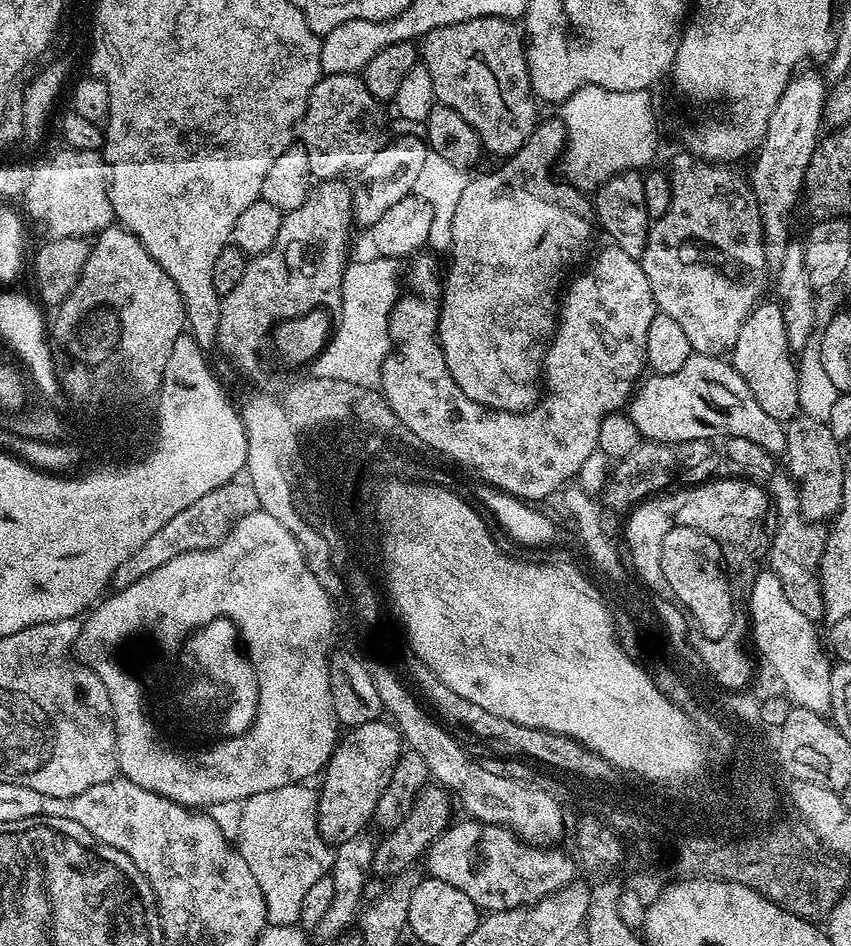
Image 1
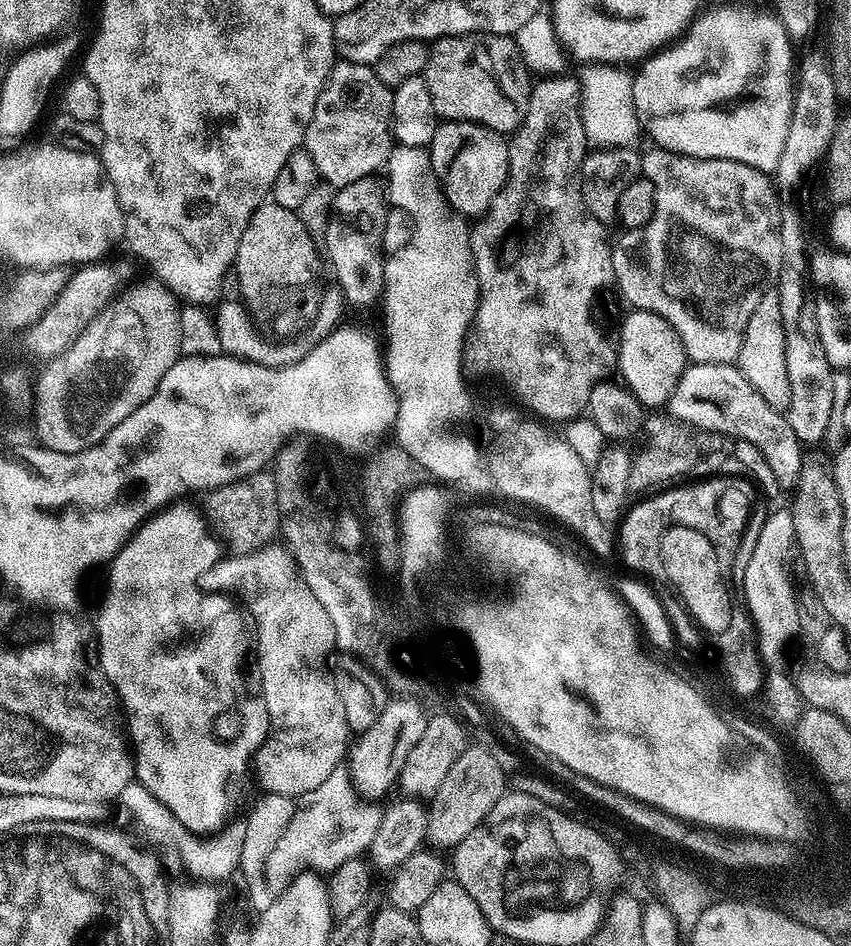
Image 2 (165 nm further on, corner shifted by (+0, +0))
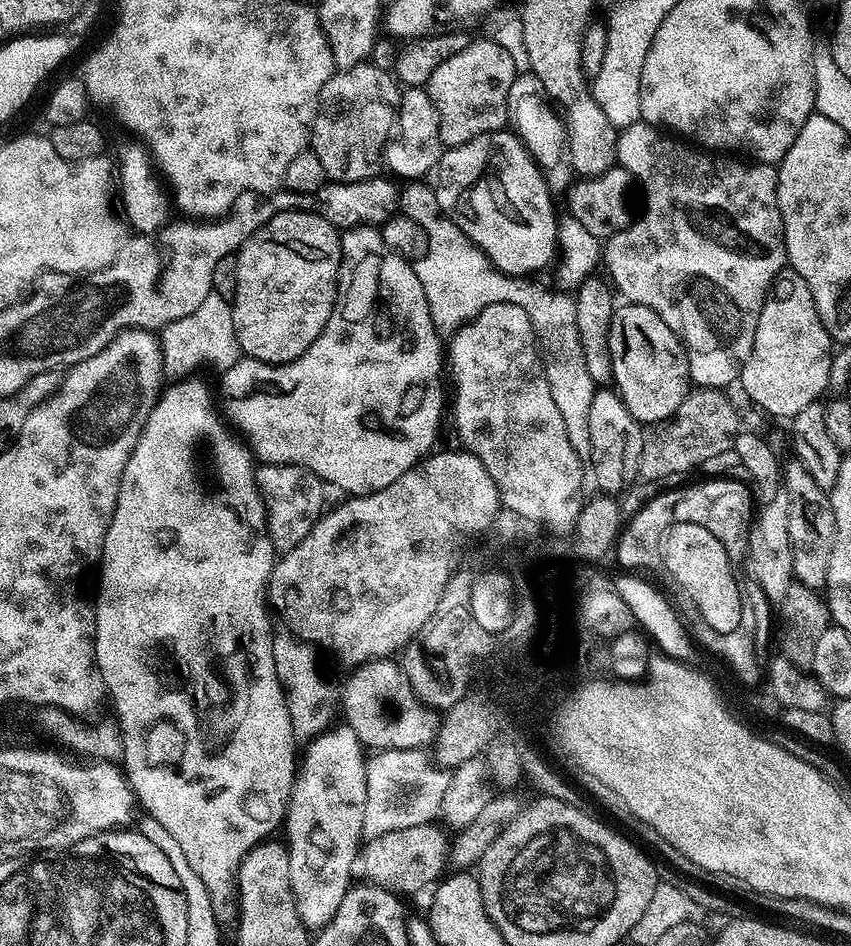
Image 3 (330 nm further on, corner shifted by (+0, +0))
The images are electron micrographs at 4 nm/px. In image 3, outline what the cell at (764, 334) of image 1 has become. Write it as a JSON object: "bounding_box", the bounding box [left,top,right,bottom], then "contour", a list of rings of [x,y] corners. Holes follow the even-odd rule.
{"bounding_box":[738,266,834,417],"contour":[[[785,266],[774,278],[762,314],[758,314],[754,346],[740,371],[738,388],[762,411],[772,416],[794,417],[798,410],[806,410],[806,406],[817,403],[820,395],[829,391],[833,355],[834,341],[828,337],[826,326],[822,326],[822,318],[818,318],[806,278]]]}

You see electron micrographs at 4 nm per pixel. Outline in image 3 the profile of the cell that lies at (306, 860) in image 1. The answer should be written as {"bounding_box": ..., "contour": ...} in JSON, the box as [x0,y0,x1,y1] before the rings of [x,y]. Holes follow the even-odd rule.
{"bounding_box":[365,748,450,837],"contour":[[[386,748],[367,757],[365,770],[365,837],[390,834],[390,830],[406,830],[406,826],[430,824],[440,816],[440,806],[448,789],[450,776],[443,767],[433,763],[427,751],[419,748]]]}

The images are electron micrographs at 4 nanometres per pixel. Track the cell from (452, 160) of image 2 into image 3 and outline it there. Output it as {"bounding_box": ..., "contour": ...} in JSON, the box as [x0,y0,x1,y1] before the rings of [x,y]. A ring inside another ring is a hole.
{"bounding_box":[434,130,558,277],"contour":[[[501,130],[490,134],[478,134],[470,142],[462,142],[453,148],[444,148],[440,163],[434,169],[434,187],[438,206],[451,218],[454,226],[470,238],[490,258],[492,265],[508,276],[531,277],[531,272],[553,263],[558,252],[558,215],[552,205],[554,193],[544,180],[539,164],[519,136],[511,130]]]}

